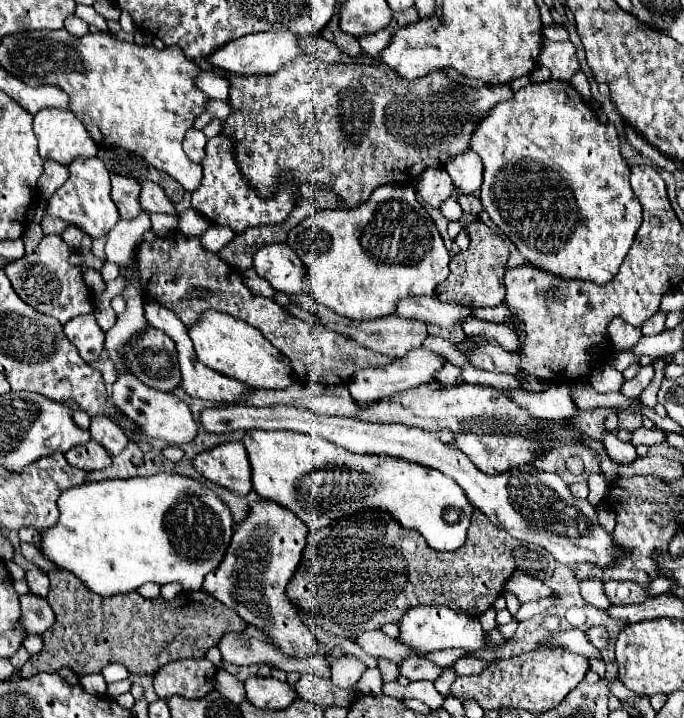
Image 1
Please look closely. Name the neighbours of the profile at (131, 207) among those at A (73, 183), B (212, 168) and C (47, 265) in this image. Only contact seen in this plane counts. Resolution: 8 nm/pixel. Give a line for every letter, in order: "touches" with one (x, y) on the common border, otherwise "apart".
A: touches (111, 197)
B: apart
C: apart

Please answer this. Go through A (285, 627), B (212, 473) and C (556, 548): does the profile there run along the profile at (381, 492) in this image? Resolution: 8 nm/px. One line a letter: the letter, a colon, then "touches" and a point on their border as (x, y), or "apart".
A: touches (289, 510)
B: touches (249, 463)
C: touches (371, 454)

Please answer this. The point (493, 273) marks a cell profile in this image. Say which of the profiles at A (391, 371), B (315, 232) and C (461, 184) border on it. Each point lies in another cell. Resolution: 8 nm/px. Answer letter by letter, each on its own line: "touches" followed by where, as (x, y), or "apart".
A: apart
B: touches (447, 276)
C: apart

